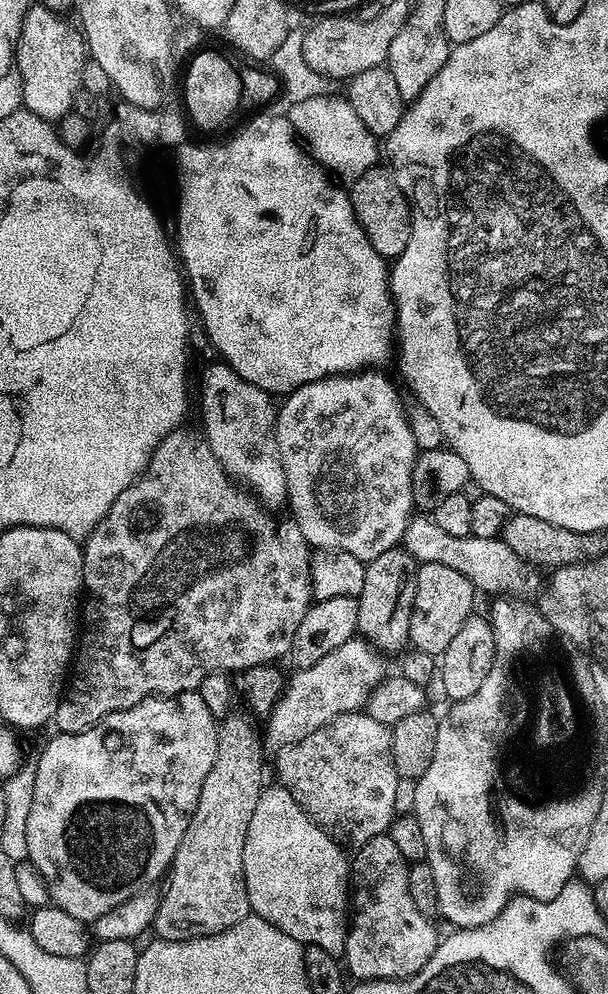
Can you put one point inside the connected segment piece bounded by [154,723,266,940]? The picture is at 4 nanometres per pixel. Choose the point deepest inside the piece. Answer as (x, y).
(206, 893)

